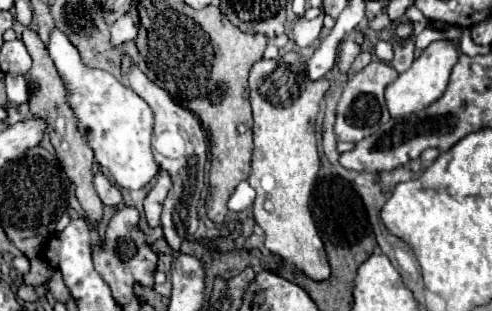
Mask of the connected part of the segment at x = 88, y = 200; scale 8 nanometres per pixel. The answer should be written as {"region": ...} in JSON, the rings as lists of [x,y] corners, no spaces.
{"region":[[[24,30],[22,40],[24,40],[26,48],[28,48],[28,54],[32,56],[32,62],[34,62],[32,68],[30,68],[30,72],[26,74],[26,78],[34,80],[38,84],[36,86],[36,94],[30,96],[30,112],[36,118],[42,118],[48,124],[46,132],[50,136],[50,142],[52,142],[54,150],[56,150],[56,158],[60,160],[66,176],[76,186],[76,198],[80,200],[80,204],[82,204],[82,208],[86,212],[86,220],[96,228],[100,224],[100,220],[102,220],[102,208],[104,206],[102,206],[102,202],[100,202],[100,198],[98,198],[98,194],[94,190],[94,184],[92,184],[92,176],[94,176],[94,172],[92,172],[94,154],[88,148],[88,142],[86,142],[84,134],[76,126],[74,112],[72,112],[72,108],[66,102],[66,88],[64,88],[64,84],[62,84],[62,80],[60,80],[60,76],[58,76],[58,72],[56,72],[50,56],[48,56],[46,46],[38,38],[38,34],[32,32],[32,30]]]}

